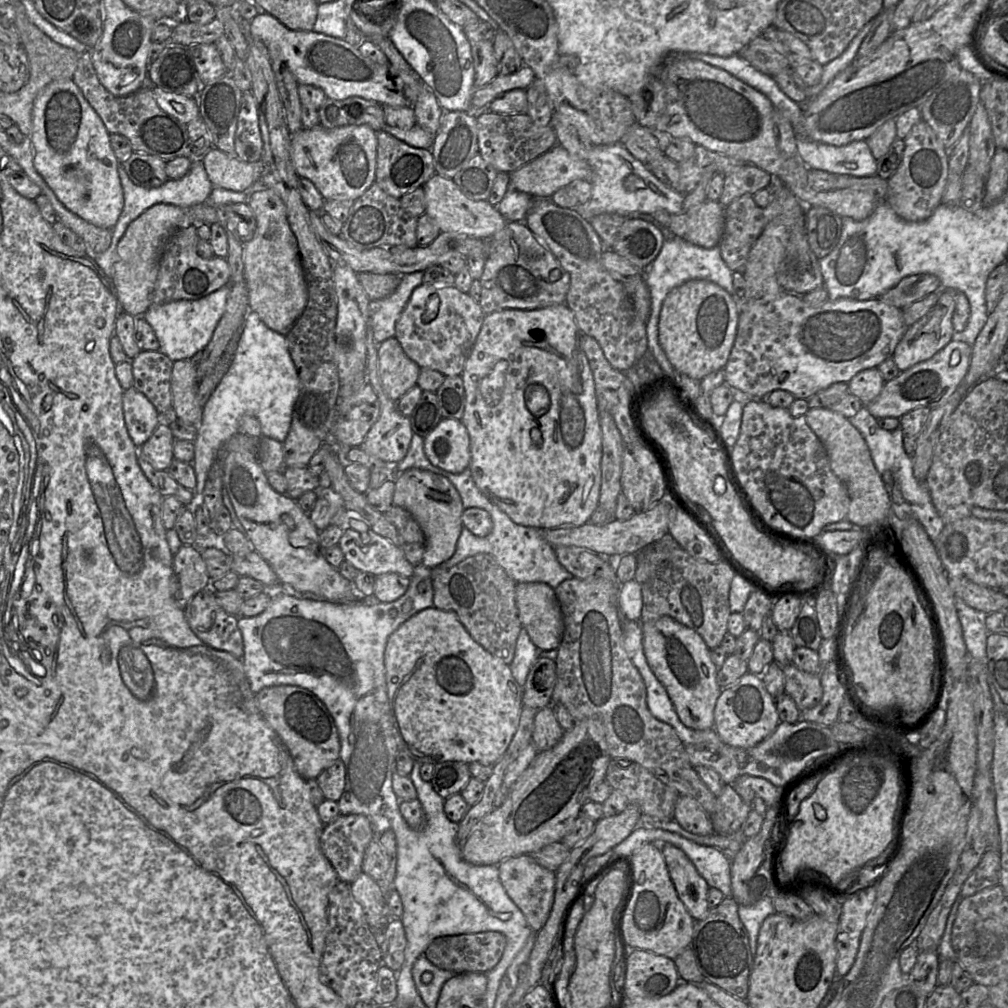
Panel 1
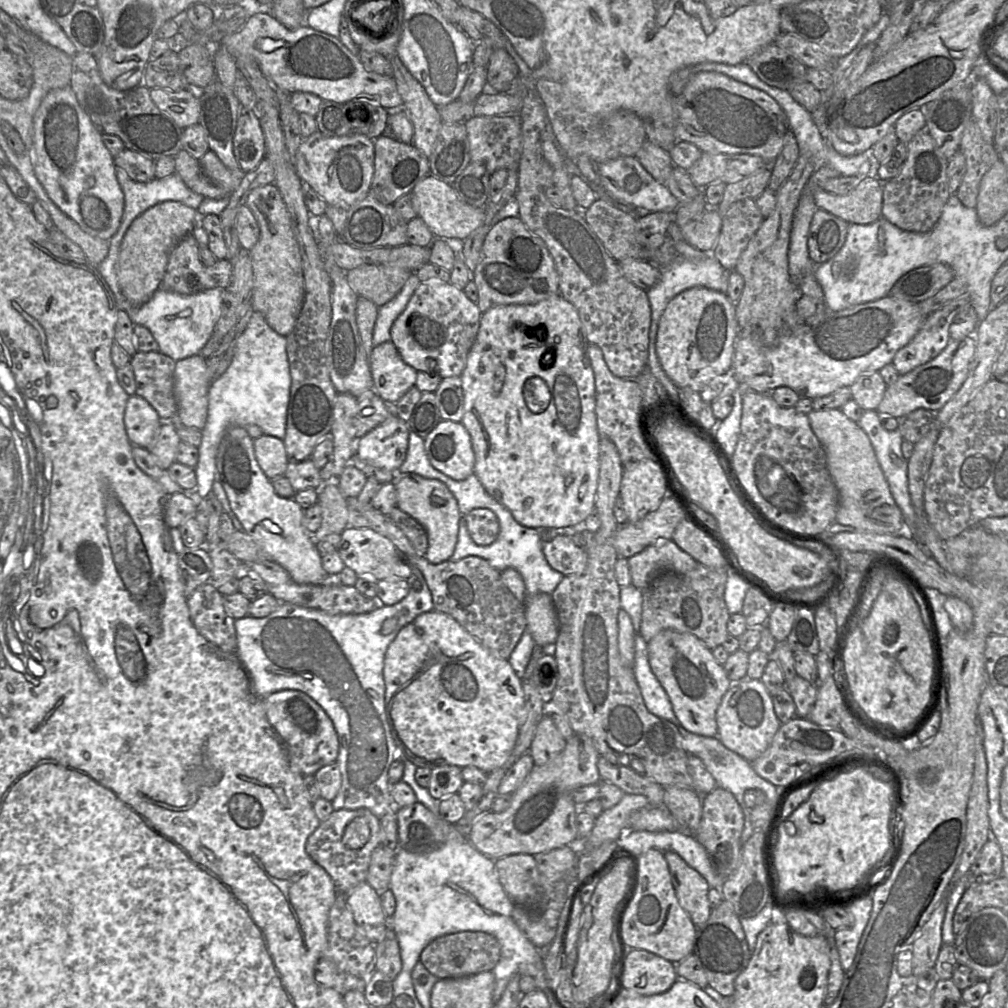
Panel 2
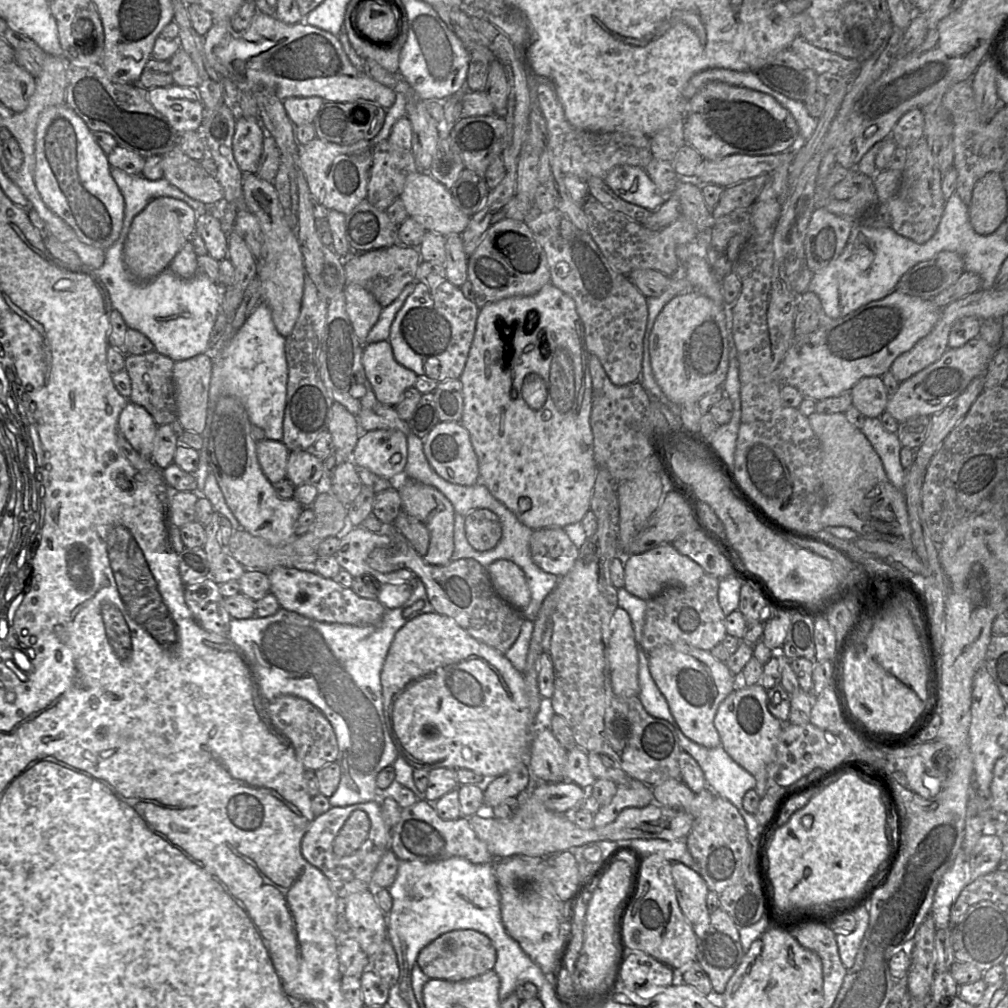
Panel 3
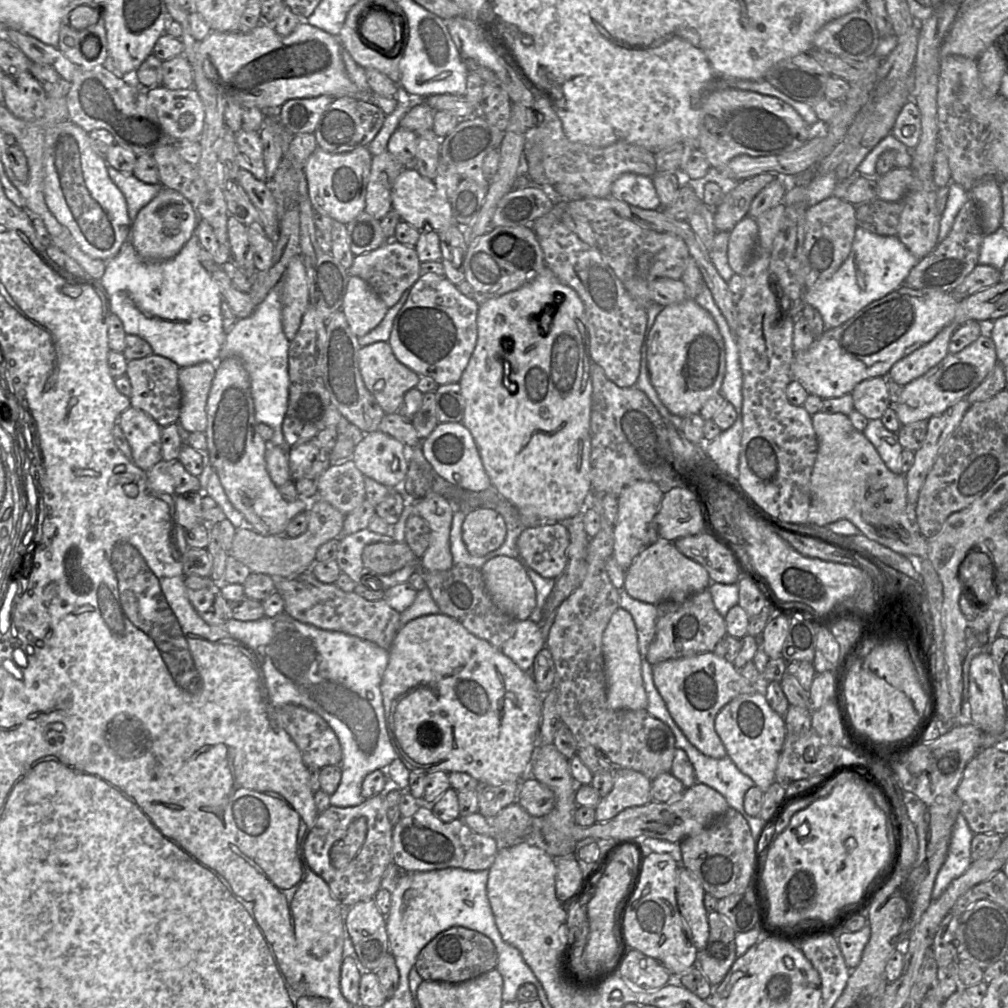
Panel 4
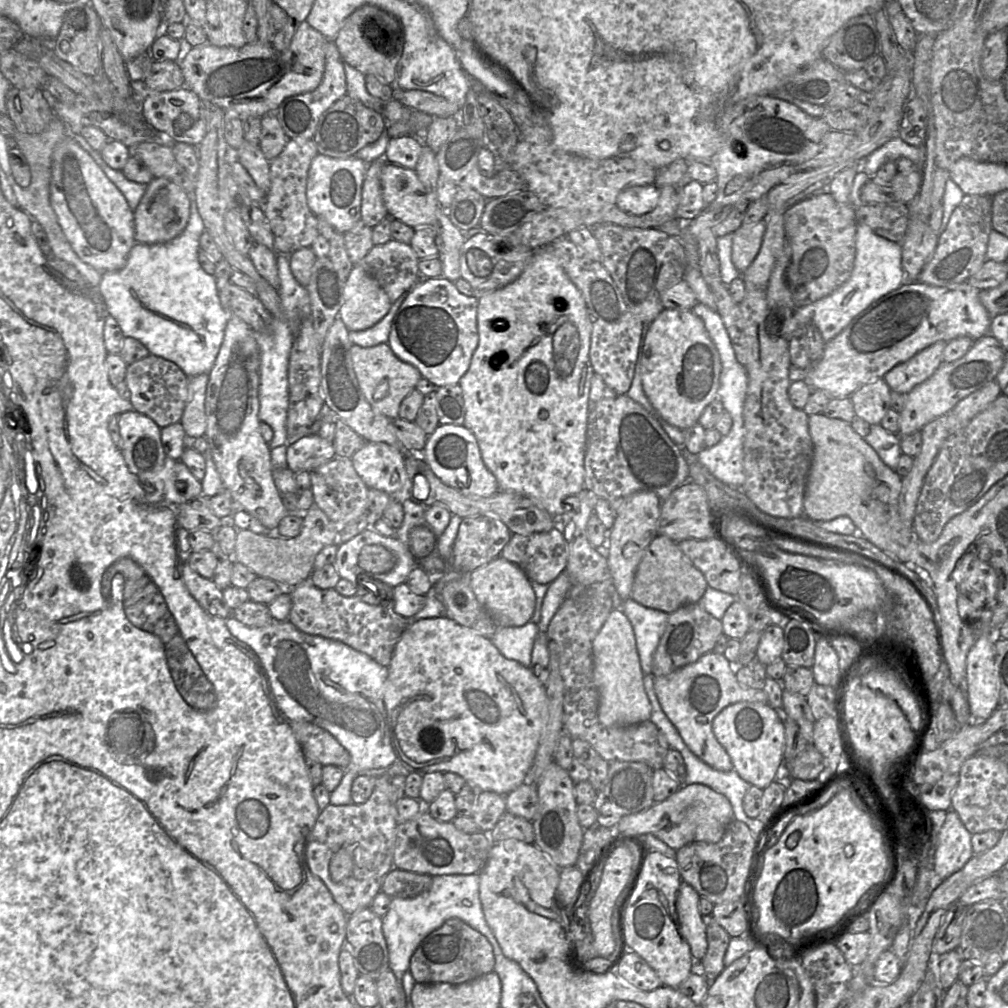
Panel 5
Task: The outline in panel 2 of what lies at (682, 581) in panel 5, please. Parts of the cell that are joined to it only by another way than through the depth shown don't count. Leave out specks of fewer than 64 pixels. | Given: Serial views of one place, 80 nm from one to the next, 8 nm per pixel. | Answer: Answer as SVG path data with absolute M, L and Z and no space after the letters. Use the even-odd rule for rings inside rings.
M672 539L658 540L640 553L628 558L631 585L644 590L662 572L685 574L698 562L683 551Z

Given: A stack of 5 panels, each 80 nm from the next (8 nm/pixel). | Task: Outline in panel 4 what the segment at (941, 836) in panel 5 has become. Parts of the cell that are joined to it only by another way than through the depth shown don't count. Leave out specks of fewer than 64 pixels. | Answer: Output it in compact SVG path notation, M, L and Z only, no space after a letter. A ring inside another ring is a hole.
M959 814L952 829L947 855L932 890L932 900L938 899L949 884L960 877L972 863L971 842L974 834L965 818Z

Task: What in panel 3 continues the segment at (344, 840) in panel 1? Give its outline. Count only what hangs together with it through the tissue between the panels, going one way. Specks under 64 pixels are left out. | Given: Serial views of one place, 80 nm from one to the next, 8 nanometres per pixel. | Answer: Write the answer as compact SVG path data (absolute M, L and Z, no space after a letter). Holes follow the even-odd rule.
M376 801L357 803L345 807L331 807L327 812L314 818L301 842L303 857L318 868L329 880L330 886L339 900L349 895L372 889L372 875L381 857L391 849L391 832L386 829L381 805ZM356 810L364 811L370 820L369 834L362 846L352 855L339 857L333 852L333 841L343 824Z

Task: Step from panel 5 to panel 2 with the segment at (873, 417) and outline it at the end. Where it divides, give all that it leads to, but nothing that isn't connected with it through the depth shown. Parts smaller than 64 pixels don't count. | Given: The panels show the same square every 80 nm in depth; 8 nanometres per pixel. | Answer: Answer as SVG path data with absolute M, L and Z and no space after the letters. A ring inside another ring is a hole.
M879 372L864 373L850 386L851 397L864 411L876 410L886 388Z

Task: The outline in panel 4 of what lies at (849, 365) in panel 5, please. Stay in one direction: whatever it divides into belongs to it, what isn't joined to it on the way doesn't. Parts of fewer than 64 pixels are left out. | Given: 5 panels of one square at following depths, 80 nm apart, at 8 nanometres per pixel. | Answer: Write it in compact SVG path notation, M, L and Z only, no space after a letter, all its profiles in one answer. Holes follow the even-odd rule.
M903 284L885 297L864 307L844 324L825 329L806 350L794 353L791 364L792 379L797 380L808 394L827 399L851 394L855 386L866 379L886 378L897 361L930 342L951 323L959 300L961 299L957 299L951 292L916 290Z

